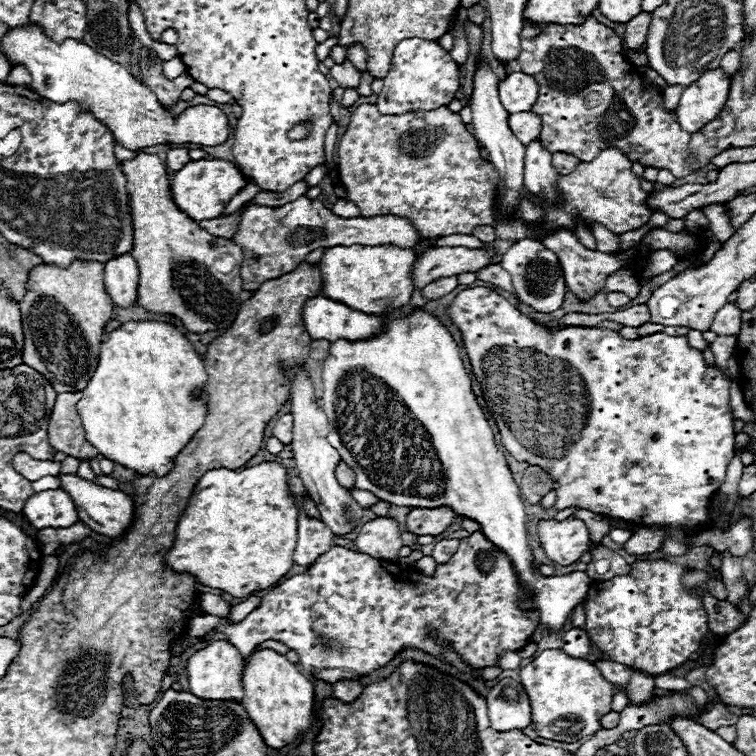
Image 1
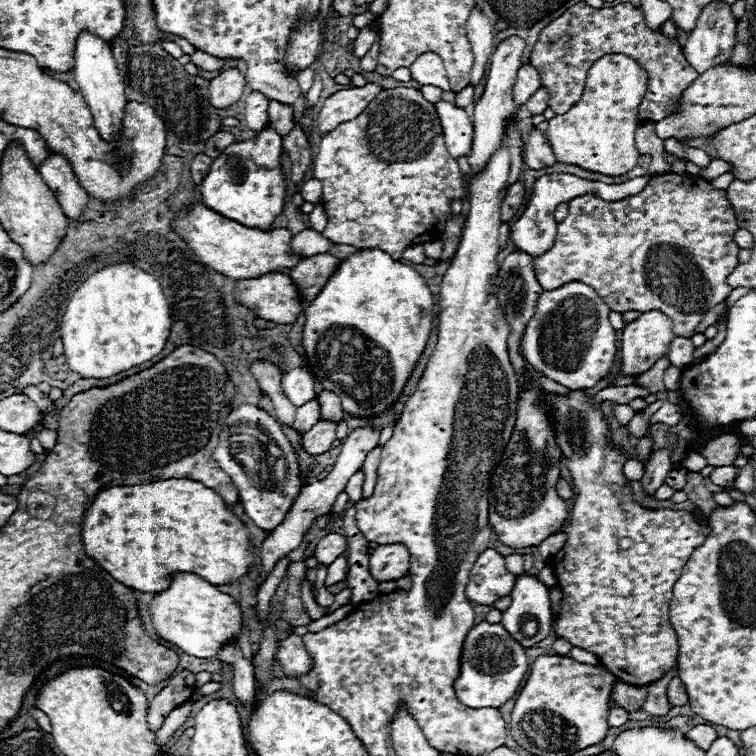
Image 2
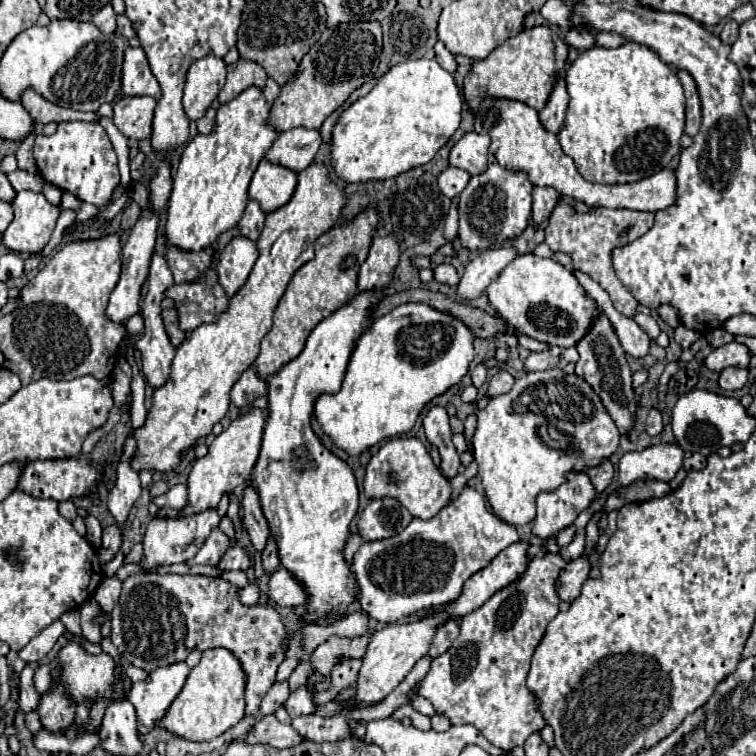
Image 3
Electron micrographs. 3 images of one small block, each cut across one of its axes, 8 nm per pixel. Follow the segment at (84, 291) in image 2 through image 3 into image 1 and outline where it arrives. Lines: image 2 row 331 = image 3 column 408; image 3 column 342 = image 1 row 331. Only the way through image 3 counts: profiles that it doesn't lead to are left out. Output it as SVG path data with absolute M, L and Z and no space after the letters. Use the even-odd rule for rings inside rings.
M156 320L122 322L122 326L112 330L100 344L98 366L76 404L88 442L98 448L104 458L118 462L138 474L168 474L172 470L174 456L204 424L206 406L204 400L194 398L194 388L202 386L206 378L208 376L202 358L194 352L188 338L174 324Z

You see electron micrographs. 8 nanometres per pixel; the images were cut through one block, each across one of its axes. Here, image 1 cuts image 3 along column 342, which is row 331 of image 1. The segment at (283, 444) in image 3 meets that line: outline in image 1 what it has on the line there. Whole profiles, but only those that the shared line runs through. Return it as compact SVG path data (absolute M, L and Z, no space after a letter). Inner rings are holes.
M478 286L478 288L468 288L468 290L462 290L456 298L454 298L454 302L450 304L450 308L448 308L448 314L450 314L450 318L452 318L452 322L460 328L460 332L462 332L462 338L464 338L464 344L466 344L466 352L468 352L468 356L470 356L470 362L472 362L472 370L474 370L474 376L476 376L476 380L478 380L478 384L480 384L480 388L482 388L482 396L486 398L486 402L488 402L488 408L490 408L490 412L492 412L492 416L494 416L494 420L496 420L496 426L498 426L498 430L500 430L500 436L502 436L502 444L506 446L506 450L518 460L518 462L528 462L528 464L536 464L536 466L542 466L554 480L560 480L560 486L558 486L558 500L556 500L556 510L564 510L564 508L568 508L568 506L580 506L580 508L584 508L584 510L592 510L592 512L596 512L596 514L602 514L602 516L608 516L608 518L614 518L614 520L624 520L624 522L636 522L638 526L664 526L664 528L678 528L678 530L684 530L684 532L692 532L692 528L694 526L698 526L698 524L704 524L704 522L708 522L708 504L710 504L710 498L712 498L712 494L722 486L722 482L724 482L724 476L726 476L726 466L728 466L728 462L732 460L732 456L734 456L734 436L736 436L736 432L734 432L734 416L732 416L732 408L730 408L730 382L732 382L732 378L728 376L728 370L726 370L726 374L718 368L718 366L712 366L712 364L706 364L706 360L704 360L704 356L702 356L702 352L700 350L696 350L696 348L690 348L688 346L688 342L686 342L686 336L668 336L668 334L662 334L662 332L658 332L658 334L650 334L650 336L642 336L642 338L636 338L636 340L626 340L626 338L622 338L618 332L614 332L614 330L606 330L606 328L582 328L582 326L570 326L570 328L562 328L562 330L556 330L556 332L552 332L550 328L544 328L544 326L536 326L530 318L526 318L524 314L520 314L506 298L502 298L498 292L494 292L494 290L490 290L490 288L484 288L484 286ZM314 296L306 300L302 310L304 328L314 340L328 340L336 342L338 338L344 340L364 340L380 332L380 318L374 314L364 314L360 310L352 310L350 306L324 298ZM554 426L562 426L562 430L554 430ZM564 426L572 426L572 428L564 428ZM576 426L584 426L582 430L580 428L576 428ZM570 434L574 434L574 440L572 442L566 442L566 444L562 444L562 450L558 450L558 448L554 448L554 440L558 438L558 436L562 436L562 442L564 442L564 438L570 438Z

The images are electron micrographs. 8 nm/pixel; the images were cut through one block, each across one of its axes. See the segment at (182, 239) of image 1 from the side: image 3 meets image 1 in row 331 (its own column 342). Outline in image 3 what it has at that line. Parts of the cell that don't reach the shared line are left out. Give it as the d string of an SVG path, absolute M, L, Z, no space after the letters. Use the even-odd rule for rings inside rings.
M314 162L298 174L298 186L296 186L294 196L278 210L266 214L266 224L258 238L260 258L256 260L256 264L248 276L248 282L236 292L236 296L230 298L230 308L218 318L216 324L202 324L178 346L166 386L154 390L154 406L148 412L146 424L142 428L134 430L134 434L138 438L138 456L132 460L134 470L140 472L142 468L150 468L150 470L166 472L166 470L176 468L182 452L188 450L198 438L208 436L212 432L212 426L226 416L228 406L230 406L230 390L236 384L236 380L242 376L242 372L248 370L252 366L252 362L256 360L256 356L260 352L260 342L272 326L274 308L278 306L278 300L282 298L290 278L294 276L294 272L300 266L304 266L306 262L310 262L314 258L314 240L344 222L342 208L346 206L346 202L348 202L348 194L330 180L328 168L324 164Z

